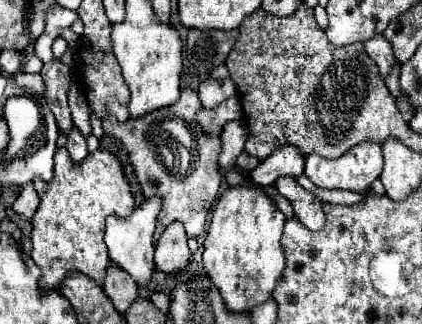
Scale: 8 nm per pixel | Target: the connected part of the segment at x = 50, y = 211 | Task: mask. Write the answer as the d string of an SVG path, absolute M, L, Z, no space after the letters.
M60 148L54 156L54 178L50 184L36 180L34 188L40 196L40 206L32 218L32 260L42 270L40 278L40 290L58 290L62 286L62 280L68 272L82 272L88 278L94 278L100 286L104 284L106 268L110 264L110 258L106 256L106 244L104 244L104 222L108 216L126 218L134 212L134 198L130 192L130 186L122 174L120 162L106 150L98 150L96 154L88 154L82 164L74 164L68 156L66 148Z

